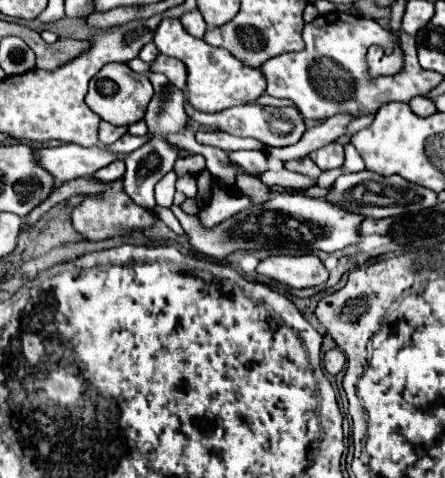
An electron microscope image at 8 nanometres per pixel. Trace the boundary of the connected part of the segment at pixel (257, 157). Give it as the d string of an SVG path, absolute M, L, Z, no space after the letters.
M231 151L231 153L227 153L227 157L233 163L243 165L245 171L251 173L251 175L267 169L267 157L261 151Z

